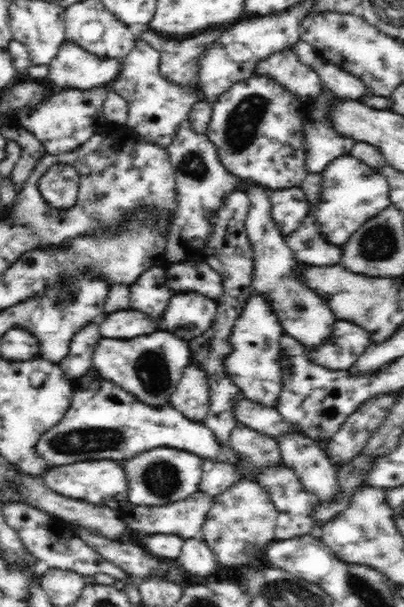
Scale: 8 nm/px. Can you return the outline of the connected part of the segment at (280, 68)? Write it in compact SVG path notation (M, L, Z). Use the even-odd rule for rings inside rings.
M291 48L271 54L256 62L255 74L266 73L295 96L316 100L323 90L323 82L316 70L303 64Z

